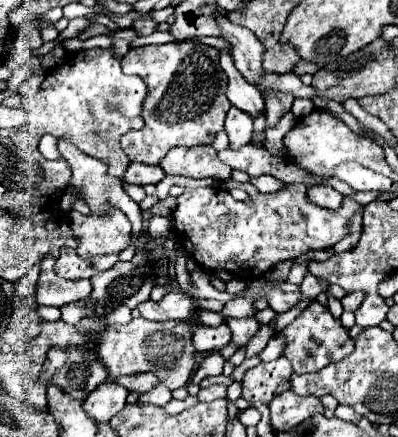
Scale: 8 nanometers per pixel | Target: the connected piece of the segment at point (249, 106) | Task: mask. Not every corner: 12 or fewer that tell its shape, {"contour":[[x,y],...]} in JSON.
{"contour":[[221,50],[229,102],[249,116],[263,110],[255,86],[239,76],[233,56]]}

